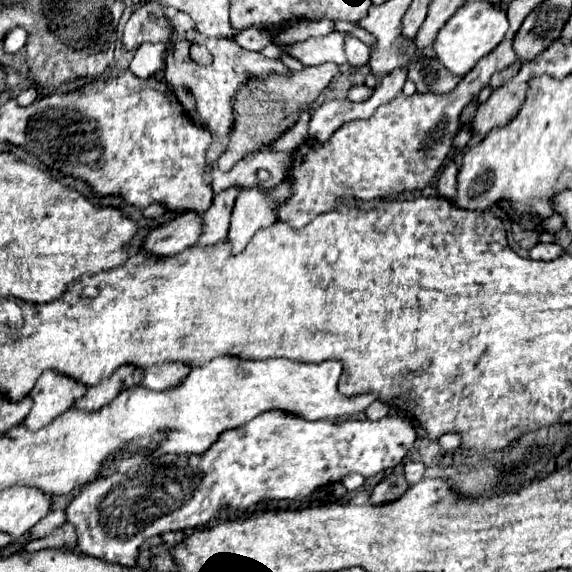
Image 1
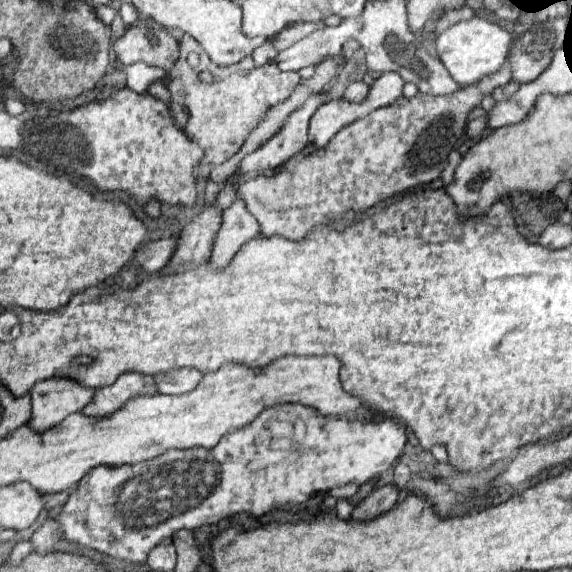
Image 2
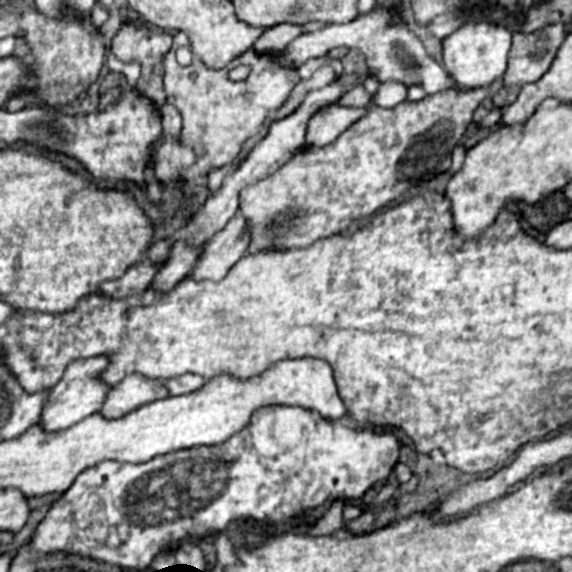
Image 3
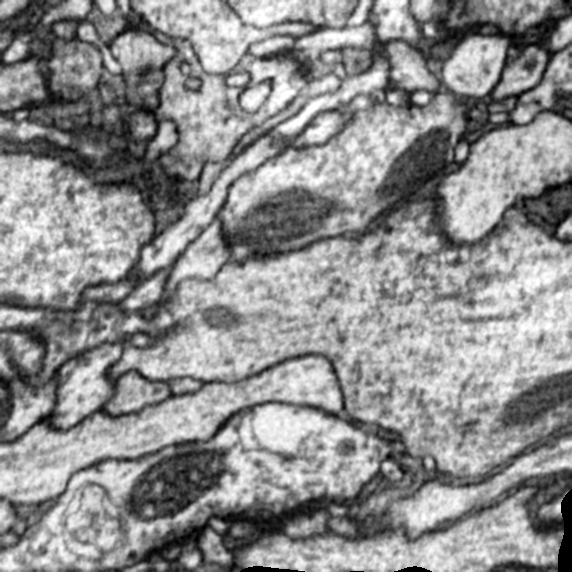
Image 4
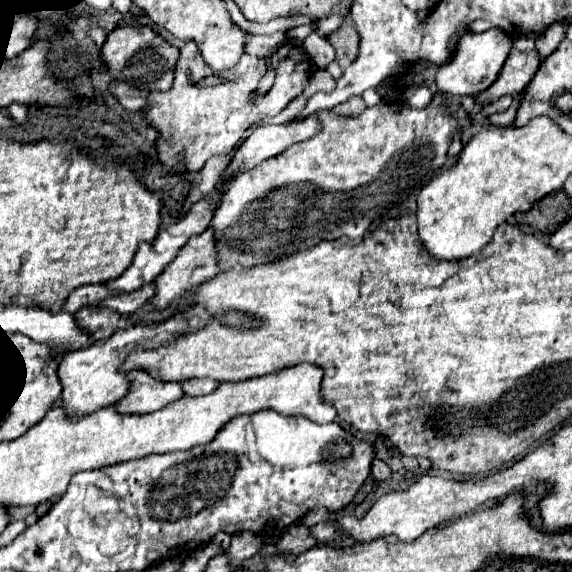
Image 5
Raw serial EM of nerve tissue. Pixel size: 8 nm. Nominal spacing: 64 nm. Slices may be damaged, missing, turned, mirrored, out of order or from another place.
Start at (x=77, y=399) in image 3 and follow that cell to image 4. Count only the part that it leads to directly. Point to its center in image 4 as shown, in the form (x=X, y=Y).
(x=82, y=387)

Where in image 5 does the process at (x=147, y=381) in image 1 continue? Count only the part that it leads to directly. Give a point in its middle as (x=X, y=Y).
(x=196, y=387)

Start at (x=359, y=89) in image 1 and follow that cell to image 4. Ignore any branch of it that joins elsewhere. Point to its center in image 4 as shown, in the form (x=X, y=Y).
(x=360, y=103)

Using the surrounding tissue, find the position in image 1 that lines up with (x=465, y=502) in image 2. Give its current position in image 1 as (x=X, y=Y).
(x=470, y=499)

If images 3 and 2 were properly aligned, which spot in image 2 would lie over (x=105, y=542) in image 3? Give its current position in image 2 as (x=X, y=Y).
(x=108, y=542)

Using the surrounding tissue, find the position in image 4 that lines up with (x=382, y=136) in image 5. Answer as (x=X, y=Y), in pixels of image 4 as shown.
(x=388, y=137)

